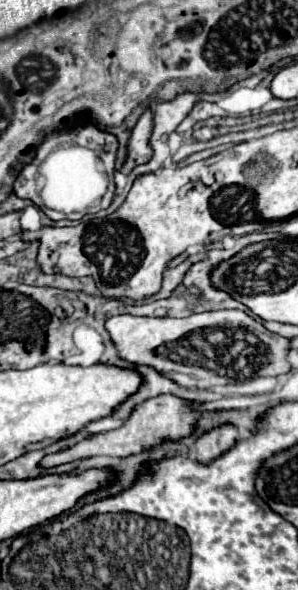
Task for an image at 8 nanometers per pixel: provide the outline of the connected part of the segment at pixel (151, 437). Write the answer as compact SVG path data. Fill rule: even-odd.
M164 394L164 396L156 396L150 398L142 404L138 404L132 414L122 422L122 426L108 430L108 432L100 432L100 434L92 434L90 438L84 438L82 442L76 442L74 446L60 450L56 454L48 454L44 456L38 466L40 468L54 468L60 464L68 464L80 458L90 458L90 456L112 456L112 458L122 458L122 456L130 456L130 454L138 454L146 448L156 446L162 440L178 440L182 436L188 436L194 428L198 412L192 410L192 404L186 400L180 400L172 394Z

